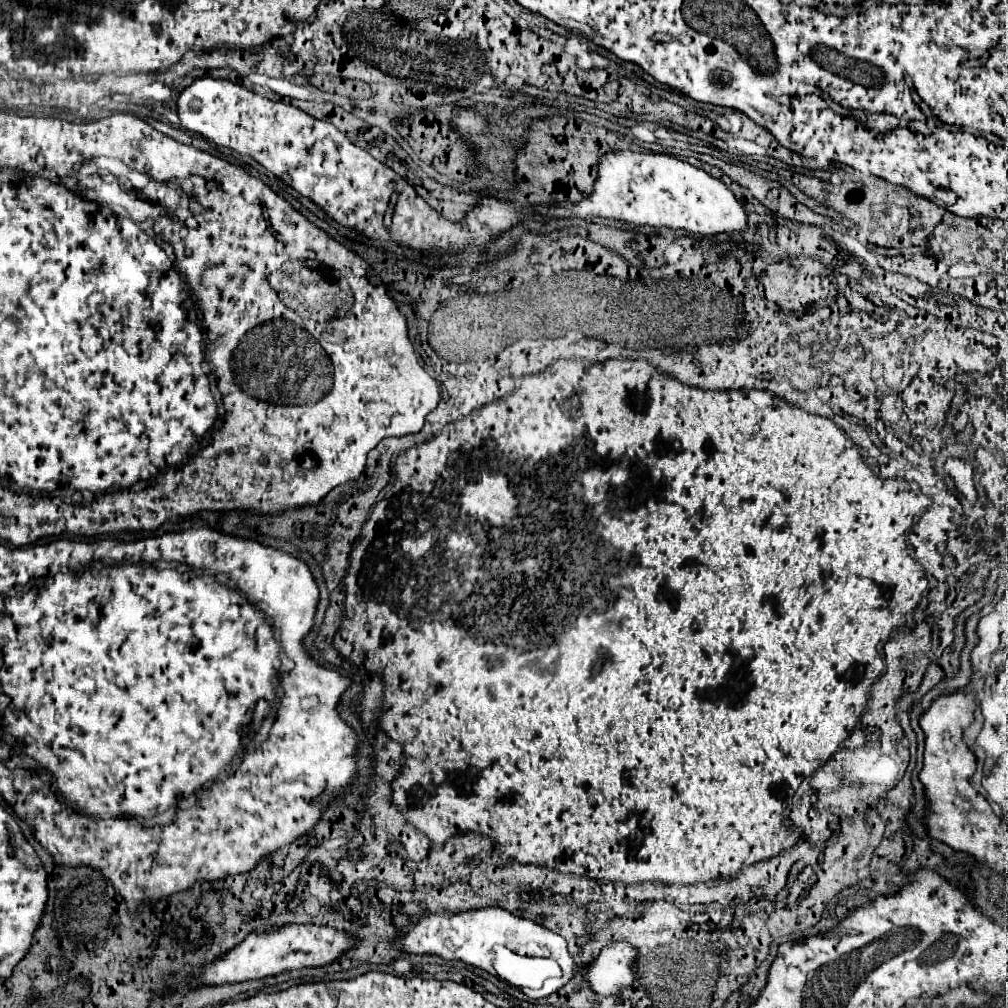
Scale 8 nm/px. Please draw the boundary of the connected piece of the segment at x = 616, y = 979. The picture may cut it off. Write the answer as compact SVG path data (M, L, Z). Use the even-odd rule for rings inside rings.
M613 943L586 965L586 981L603 997L617 996L619 989L631 987L635 981L633 961L637 951L629 943Z

